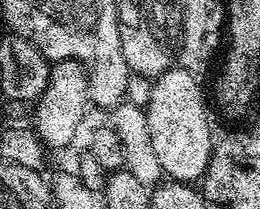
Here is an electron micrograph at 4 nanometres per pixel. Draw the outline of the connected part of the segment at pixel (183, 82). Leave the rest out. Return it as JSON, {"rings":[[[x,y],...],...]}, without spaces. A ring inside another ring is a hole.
{"rings":[[[173,68],[159,75],[151,87],[149,102],[146,107],[150,140],[154,140],[154,153],[158,155],[158,164],[165,175],[182,184],[185,178],[203,170],[208,155],[207,128],[213,119],[204,122],[204,113],[210,110],[204,102],[204,94],[196,83],[192,72],[181,72]]]}

